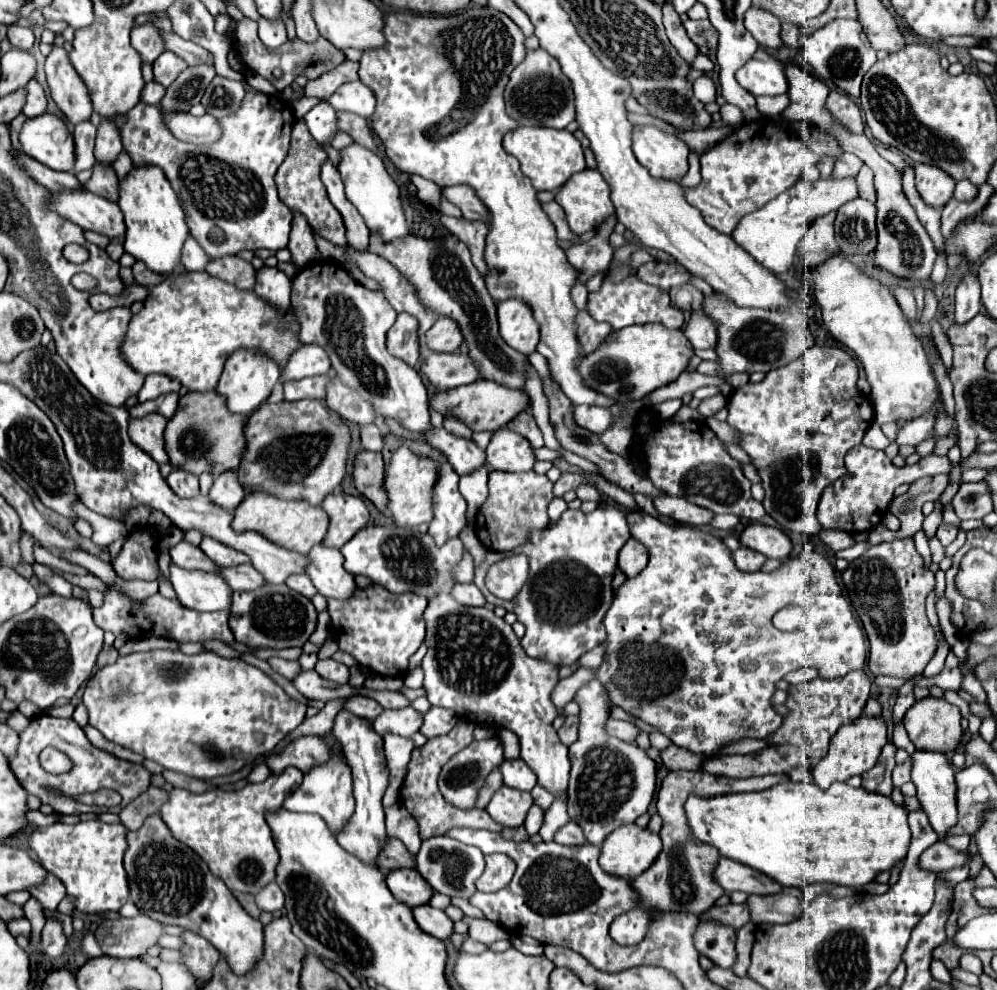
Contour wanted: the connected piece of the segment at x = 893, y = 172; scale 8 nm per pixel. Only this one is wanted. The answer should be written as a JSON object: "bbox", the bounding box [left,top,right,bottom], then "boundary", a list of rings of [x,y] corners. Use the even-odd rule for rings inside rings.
{"bbox":[835,131,937,285],"boundary":[[[835,131],[841,147],[847,153],[857,155],[859,159],[863,159],[875,173],[875,191],[877,191],[877,247],[873,251],[873,265],[893,273],[899,279],[911,281],[913,285],[923,285],[931,271],[933,271],[933,263],[937,259],[933,241],[929,239],[925,227],[919,223],[915,209],[911,207],[911,203],[907,201],[905,193],[903,193],[903,185],[901,185],[901,175],[899,171],[885,161],[875,145],[865,137],[865,135],[847,135],[845,131]]]}

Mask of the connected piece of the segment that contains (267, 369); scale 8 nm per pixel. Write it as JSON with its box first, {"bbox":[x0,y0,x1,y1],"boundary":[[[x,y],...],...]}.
{"bbox":[217,349,279,415],"boundary":[[[237,349],[233,355],[229,355],[223,375],[217,383],[217,393],[227,397],[227,405],[231,413],[241,413],[241,415],[251,415],[261,403],[267,401],[271,395],[273,385],[279,381],[279,365],[267,357],[261,349]]]}

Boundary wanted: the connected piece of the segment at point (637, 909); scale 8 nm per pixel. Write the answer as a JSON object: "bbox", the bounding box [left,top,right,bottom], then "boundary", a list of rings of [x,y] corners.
{"bbox":[611,771,787,945],"boundary":[[[671,771],[661,785],[659,797],[657,797],[657,811],[663,819],[661,829],[661,841],[663,851],[659,859],[655,861],[655,867],[651,871],[645,871],[635,879],[633,889],[637,893],[637,905],[619,915],[611,923],[611,939],[619,945],[637,945],[647,935],[649,923],[653,915],[659,913],[693,913],[703,915],[707,909],[715,905],[715,901],[723,895],[723,889],[711,879],[711,871],[715,869],[715,863],[719,861],[719,853],[713,851],[713,847],[707,847],[699,843],[697,839],[691,839],[691,833],[687,831],[687,819],[683,811],[683,799],[691,791],[699,791],[699,795],[725,795],[725,793],[743,793],[743,791],[763,791],[767,787],[773,787],[777,783],[785,783],[787,775],[763,775],[763,777],[749,777],[749,779],[719,779],[717,775],[703,775],[703,771]]]}

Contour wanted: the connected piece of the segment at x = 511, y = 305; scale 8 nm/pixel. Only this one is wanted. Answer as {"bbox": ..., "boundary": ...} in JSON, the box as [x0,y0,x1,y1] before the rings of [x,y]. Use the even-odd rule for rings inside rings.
{"bbox":[497,299,539,355],"boundary":[[[505,299],[497,303],[499,331],[507,345],[515,351],[529,355],[539,343],[539,323],[533,309],[523,299]]]}

